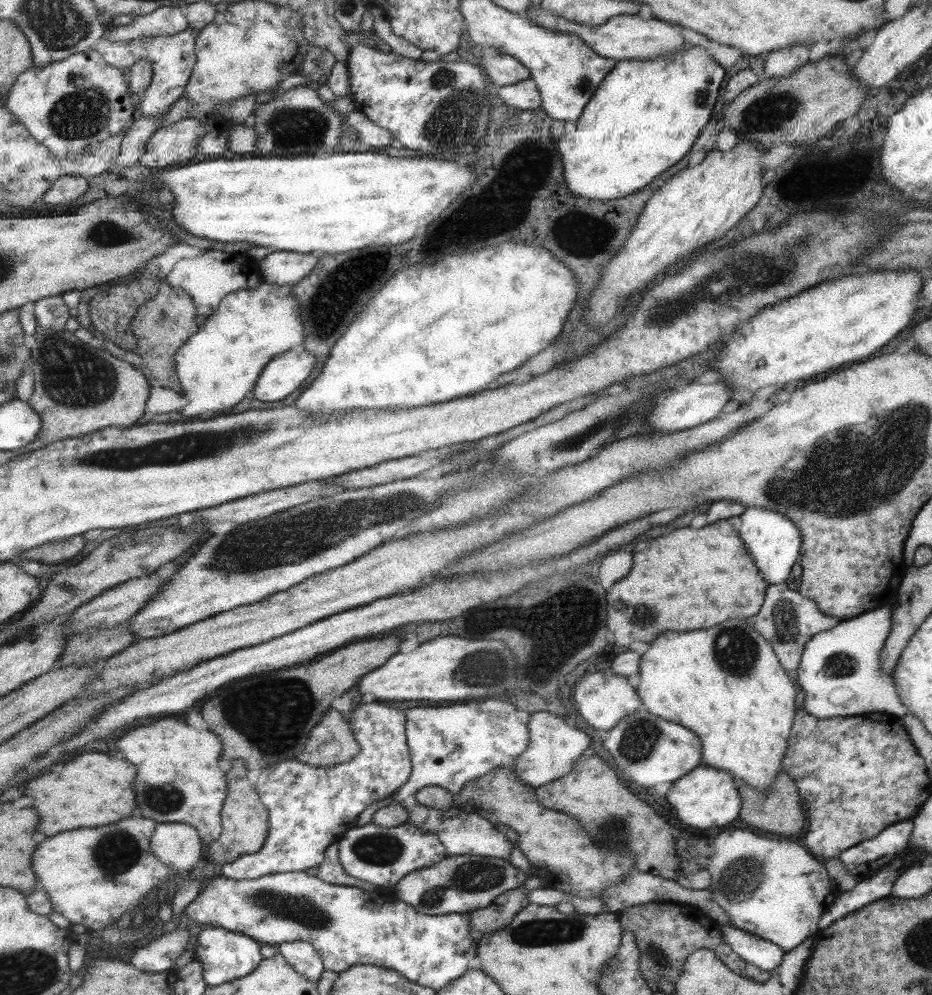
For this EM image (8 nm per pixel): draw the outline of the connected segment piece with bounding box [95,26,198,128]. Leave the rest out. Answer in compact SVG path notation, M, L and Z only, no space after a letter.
M187 27L185 30L173 36L143 37L131 41L109 41L102 39L97 42L95 48L103 56L103 60L113 66L129 70L130 66L141 59L149 60L152 68L152 77L146 91L135 101L135 116L144 119L153 119L156 124L163 126L162 114L170 109L170 104L179 100L184 94L187 81L193 72L195 58L194 40L198 30Z

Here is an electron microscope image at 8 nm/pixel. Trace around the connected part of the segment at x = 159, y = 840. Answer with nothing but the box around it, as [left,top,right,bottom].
[150,823,203,875]

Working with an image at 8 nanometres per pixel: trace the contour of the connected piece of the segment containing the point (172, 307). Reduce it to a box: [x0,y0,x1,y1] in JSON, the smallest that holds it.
[76,267,199,394]

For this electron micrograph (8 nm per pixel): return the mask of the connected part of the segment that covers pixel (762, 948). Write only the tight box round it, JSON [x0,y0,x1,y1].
[720,924,784,972]

